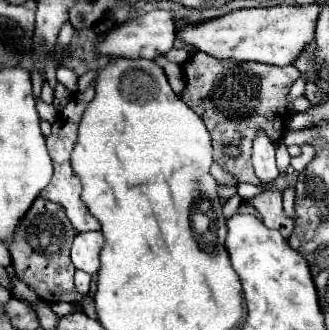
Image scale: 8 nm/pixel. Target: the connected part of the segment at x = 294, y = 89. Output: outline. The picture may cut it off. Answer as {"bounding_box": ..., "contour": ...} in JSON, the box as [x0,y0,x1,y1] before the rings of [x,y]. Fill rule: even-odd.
{"bounding_box":[287,77,306,115],"contour":[[[300,77],[289,89],[289,94],[287,98],[287,101],[288,101],[287,106],[288,106],[290,115],[295,113],[295,110],[293,108],[293,103],[298,97],[304,94],[305,87],[306,87],[306,82],[303,77]]]}

